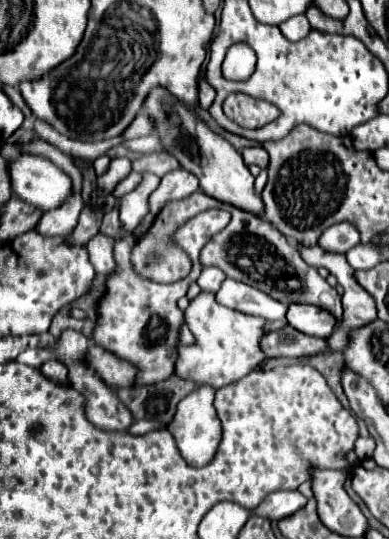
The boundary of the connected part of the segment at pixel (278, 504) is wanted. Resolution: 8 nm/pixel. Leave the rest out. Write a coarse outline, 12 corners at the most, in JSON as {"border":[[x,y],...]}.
{"border":[[274,491],[254,515],[280,521],[308,499],[300,491]]}

